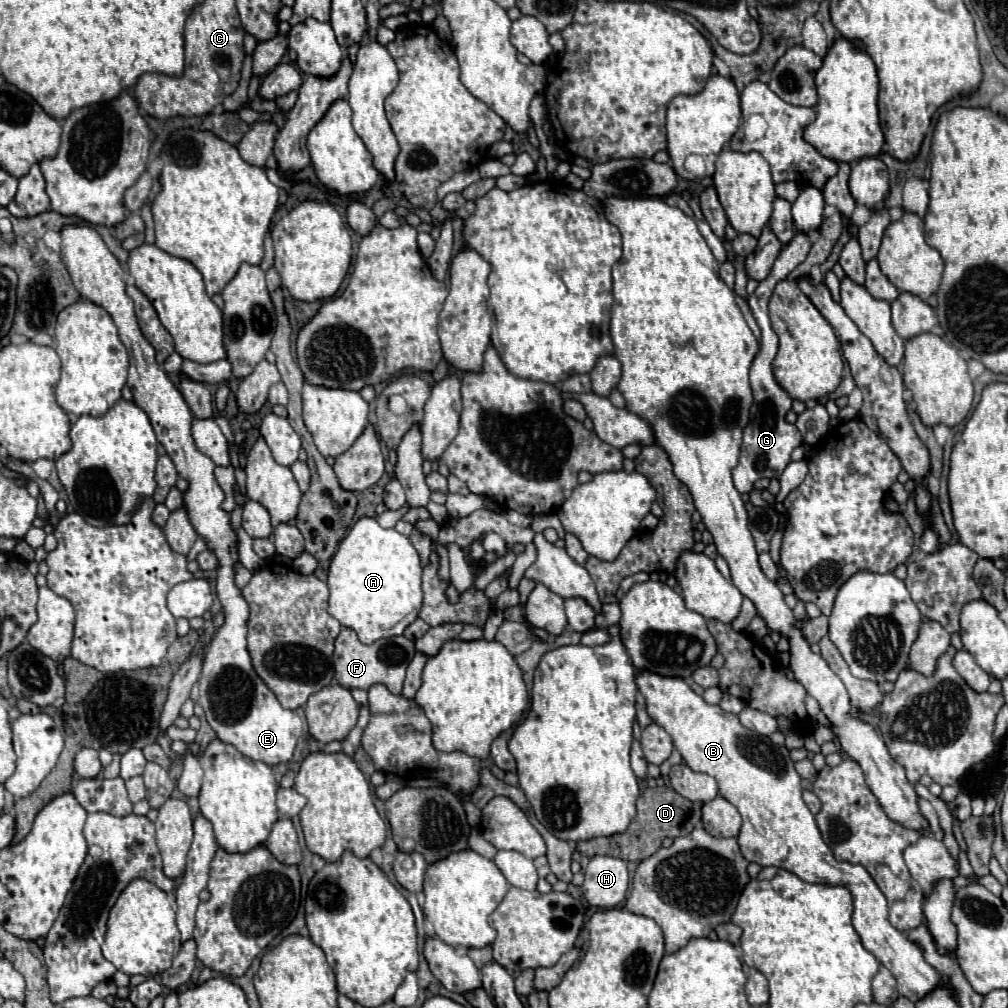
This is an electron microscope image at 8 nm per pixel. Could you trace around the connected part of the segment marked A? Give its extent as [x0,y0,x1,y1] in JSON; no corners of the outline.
[328,517,422,645]

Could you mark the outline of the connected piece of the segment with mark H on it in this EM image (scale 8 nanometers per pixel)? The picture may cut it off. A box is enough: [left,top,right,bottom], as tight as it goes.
[582,855,628,909]

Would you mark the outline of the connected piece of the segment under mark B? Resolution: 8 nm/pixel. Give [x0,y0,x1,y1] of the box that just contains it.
[636,671,944,1003]

